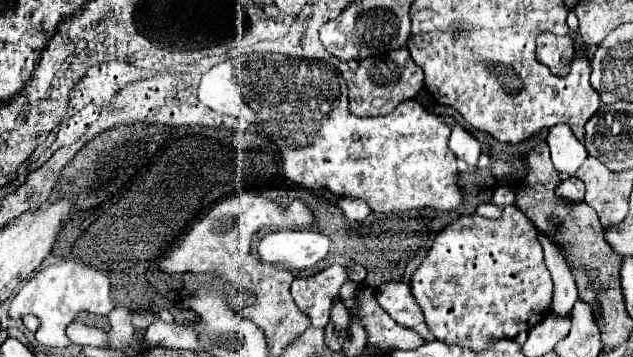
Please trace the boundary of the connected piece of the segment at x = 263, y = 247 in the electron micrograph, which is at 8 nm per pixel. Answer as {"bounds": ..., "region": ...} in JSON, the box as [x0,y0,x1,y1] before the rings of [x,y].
{"bounds":[259,230,329,270],"region":[[[313,230],[271,232],[259,243],[259,258],[269,264],[283,264],[287,270],[311,268],[329,252],[329,238]]]}

